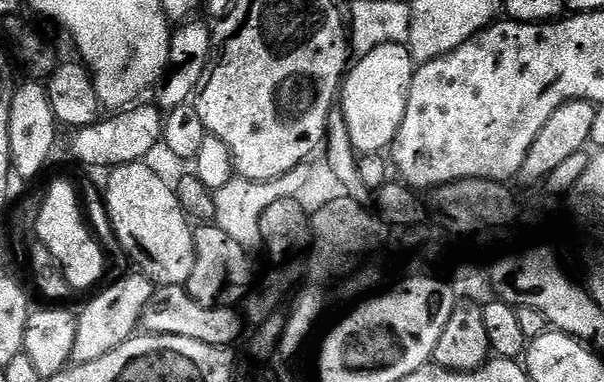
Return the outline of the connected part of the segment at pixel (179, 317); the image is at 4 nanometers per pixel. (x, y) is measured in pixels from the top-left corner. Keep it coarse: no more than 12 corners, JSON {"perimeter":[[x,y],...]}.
{"perimeter":[[157,286],[140,317],[149,335],[225,349],[241,312],[203,307],[183,286]]}

